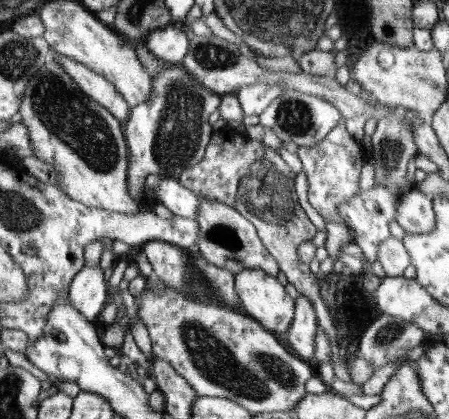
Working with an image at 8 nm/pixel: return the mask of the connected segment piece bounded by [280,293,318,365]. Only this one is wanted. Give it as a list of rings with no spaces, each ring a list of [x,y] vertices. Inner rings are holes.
[[[299,294],[295,300],[294,320],[288,332],[280,337],[284,345],[303,361],[313,363],[314,338],[317,329],[316,311],[310,298]]]

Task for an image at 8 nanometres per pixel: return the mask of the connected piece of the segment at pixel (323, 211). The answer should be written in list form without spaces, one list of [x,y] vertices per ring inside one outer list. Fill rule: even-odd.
[[[342,118],[342,121],[324,138],[324,141],[312,147],[299,146],[297,155],[307,176],[308,201],[312,207],[326,222],[334,221],[346,225],[346,220],[342,220],[338,208],[340,204],[347,204],[359,191],[361,168],[370,162],[370,154],[347,132],[345,120]]]

